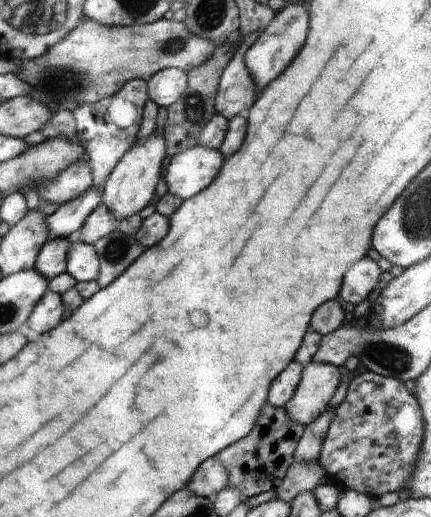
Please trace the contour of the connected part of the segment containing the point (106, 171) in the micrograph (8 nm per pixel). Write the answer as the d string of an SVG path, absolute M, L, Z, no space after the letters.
M132 79L114 96L106 97L97 103L81 104L73 112L76 121L78 140L89 153L89 164L93 176L93 188L103 192L106 179L114 170L115 164L136 142L144 112L145 102L149 99L147 81Z

